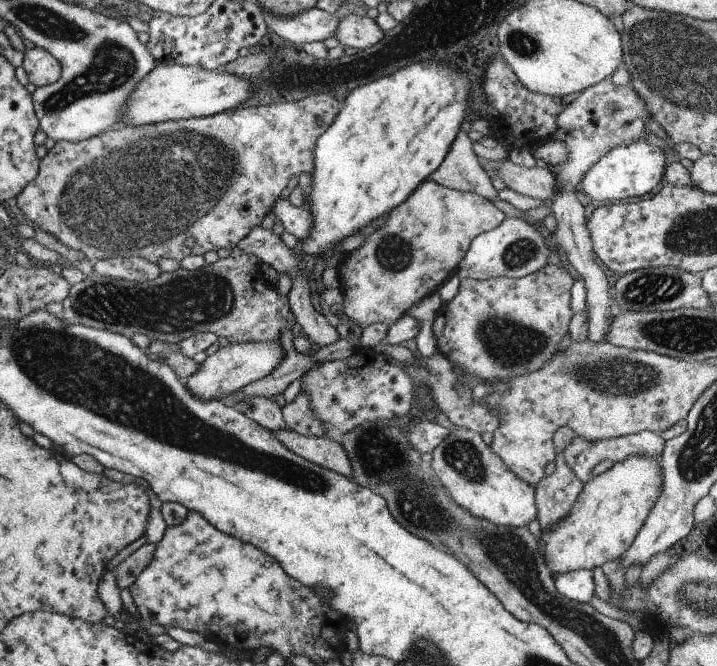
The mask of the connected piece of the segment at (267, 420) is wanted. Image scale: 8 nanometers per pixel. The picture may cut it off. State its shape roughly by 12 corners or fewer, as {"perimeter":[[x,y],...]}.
{"perimeter":[[263,396],[234,409],[268,431],[287,428],[279,406]]}

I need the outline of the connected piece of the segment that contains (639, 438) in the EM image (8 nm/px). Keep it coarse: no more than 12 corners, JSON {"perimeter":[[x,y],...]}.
{"perimeter":[[647,431],[607,440],[573,434],[563,464],[583,484],[603,460],[657,456],[665,441]]}

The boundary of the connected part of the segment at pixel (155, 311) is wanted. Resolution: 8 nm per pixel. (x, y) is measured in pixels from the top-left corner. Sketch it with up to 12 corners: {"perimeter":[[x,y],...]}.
{"perimeter":[[233,247],[145,282],[93,273],[65,324],[169,342],[279,340],[296,321]]}

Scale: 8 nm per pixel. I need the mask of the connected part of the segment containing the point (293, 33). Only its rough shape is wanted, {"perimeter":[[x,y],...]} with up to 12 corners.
{"perimeter":[[317,7],[289,18],[262,10],[267,30],[293,45],[333,38],[339,19]]}

